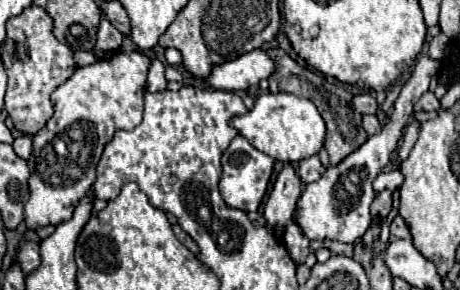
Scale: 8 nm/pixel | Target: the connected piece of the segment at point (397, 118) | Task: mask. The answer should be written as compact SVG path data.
M421 55L413 73L411 73L411 79L401 89L401 93L395 101L393 113L387 119L387 123L383 125L383 129L375 135L369 135L367 141L357 151L353 151L349 157L345 157L339 165L327 167L327 171L323 173L321 179L305 185L301 199L297 203L295 217L293 217L293 221L297 221L297 225L301 225L301 231L305 233L305 237L319 239L319 241L331 239L331 241L341 241L341 243L355 243L365 235L365 231L371 225L369 207L375 199L375 191L371 187L371 181L387 165L391 153L397 147L397 141L401 137L403 127L407 125L409 117L413 115L413 103L425 91L429 91L429 79L431 79L431 75L437 73L437 69L439 69L437 61L429 59L427 55Z

